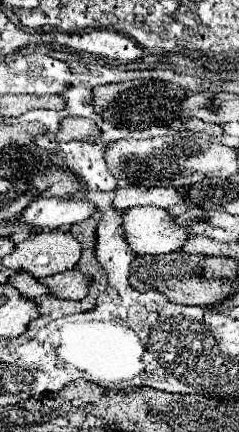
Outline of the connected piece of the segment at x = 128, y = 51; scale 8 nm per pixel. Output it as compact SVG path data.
M92 30L92 32L84 32L84 34L54 34L54 44L64 46L68 50L78 50L78 52L88 52L94 56L104 56L104 58L140 58L142 56L142 48L128 36L114 32L114 30Z

